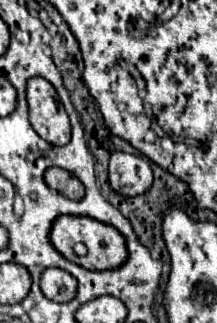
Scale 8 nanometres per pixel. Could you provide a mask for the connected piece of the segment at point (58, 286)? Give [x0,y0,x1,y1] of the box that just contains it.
[40,269,78,303]

